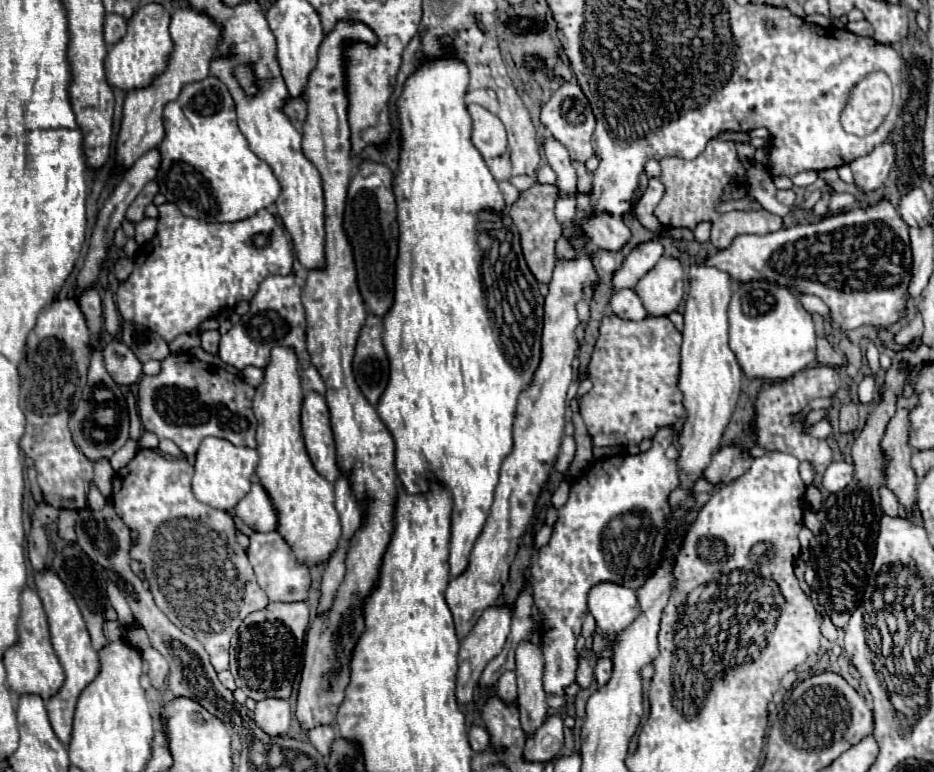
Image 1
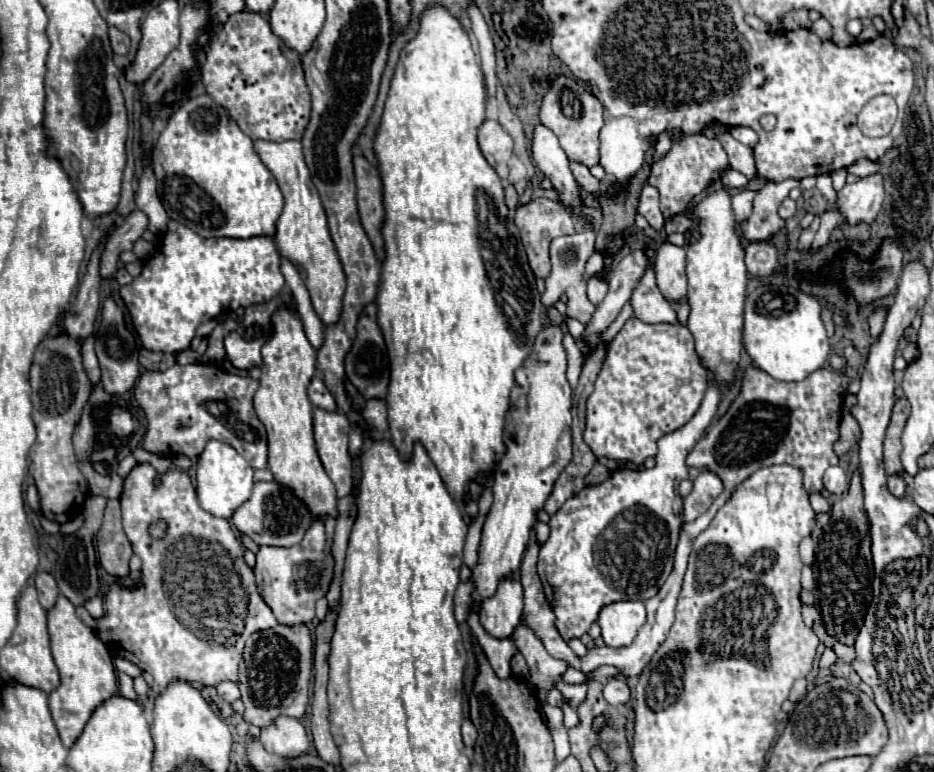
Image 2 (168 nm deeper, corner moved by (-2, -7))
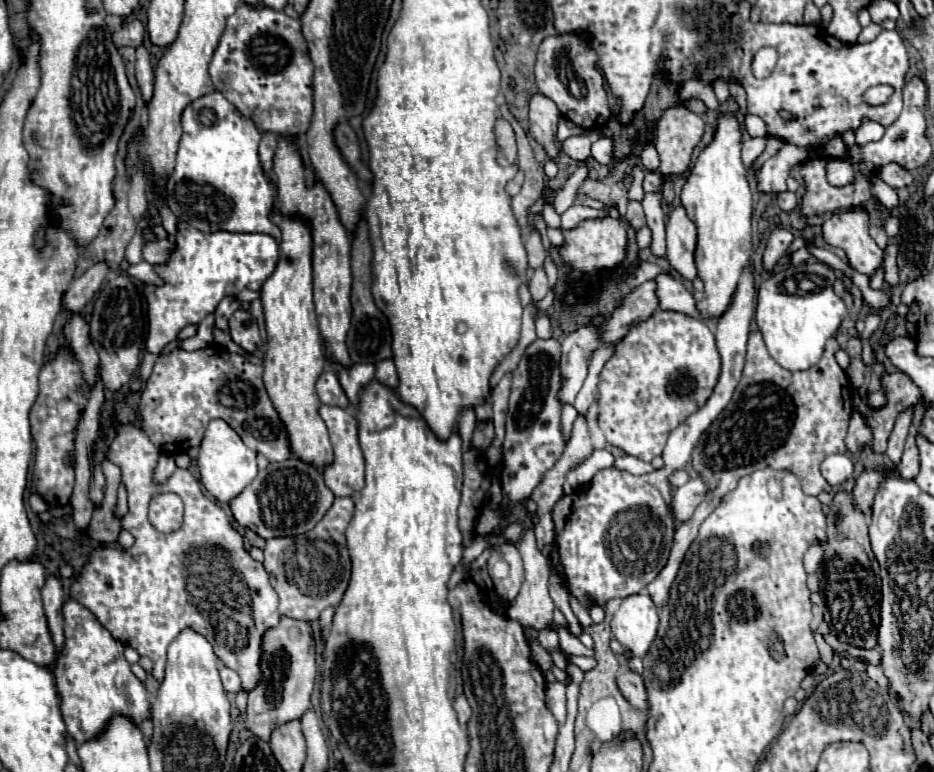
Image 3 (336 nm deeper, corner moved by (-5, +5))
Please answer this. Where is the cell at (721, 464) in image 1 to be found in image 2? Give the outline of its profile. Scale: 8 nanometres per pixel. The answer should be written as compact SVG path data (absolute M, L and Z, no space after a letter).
M709 469L701 471L699 477L693 481L693 491L683 499L683 521L693 521L701 513L705 513L721 491L723 481L719 481L719 477L715 477L715 473L711 473Z

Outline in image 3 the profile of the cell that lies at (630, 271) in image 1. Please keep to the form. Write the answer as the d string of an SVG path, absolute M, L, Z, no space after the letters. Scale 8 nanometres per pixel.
M594 325L582 327L572 335L566 335L562 341L562 357L560 357L560 373L562 373L562 389L558 391L558 399L566 405L574 403L586 375L588 375L588 357L598 349L598 335Z

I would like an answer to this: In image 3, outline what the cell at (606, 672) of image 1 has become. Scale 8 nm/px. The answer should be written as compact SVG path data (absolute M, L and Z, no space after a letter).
M622 671L618 675L618 687L622 691L622 695L640 711L648 711L648 697L646 697L646 687L644 681L638 673L634 671Z

